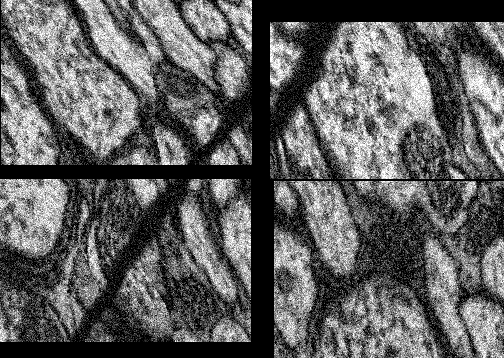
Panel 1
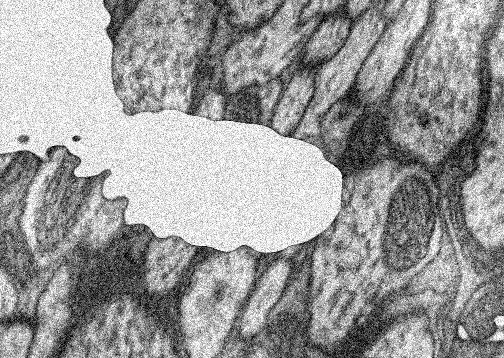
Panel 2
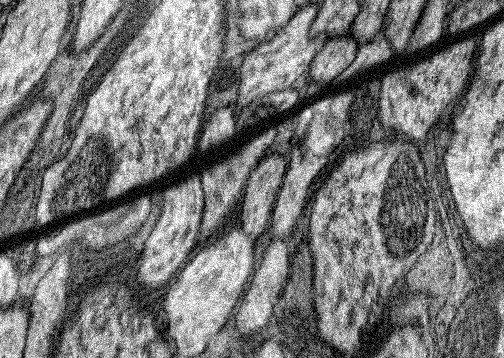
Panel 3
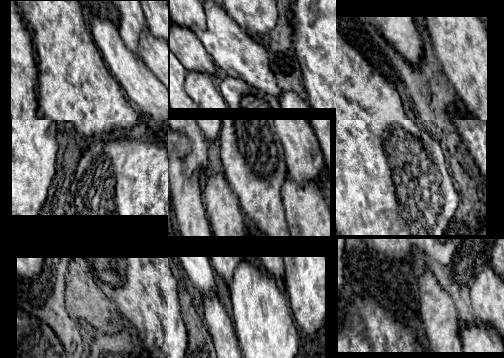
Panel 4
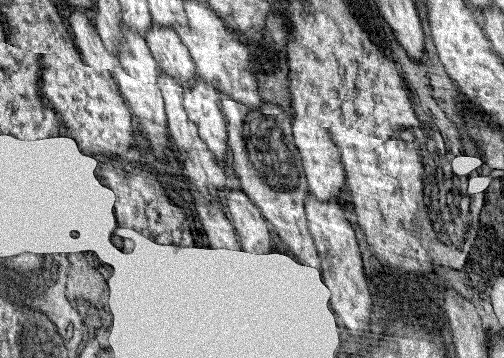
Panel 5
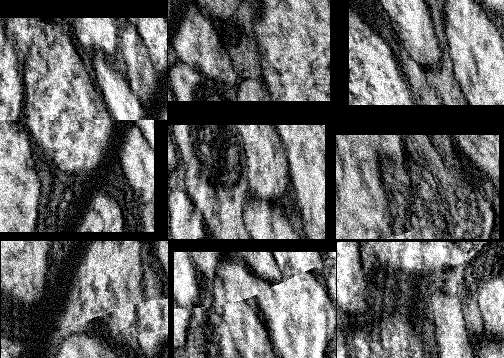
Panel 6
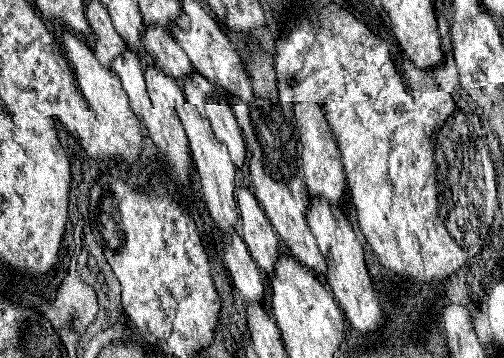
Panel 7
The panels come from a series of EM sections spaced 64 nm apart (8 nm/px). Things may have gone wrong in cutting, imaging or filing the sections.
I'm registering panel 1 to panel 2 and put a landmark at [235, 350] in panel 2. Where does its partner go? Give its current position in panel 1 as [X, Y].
[242, 322]

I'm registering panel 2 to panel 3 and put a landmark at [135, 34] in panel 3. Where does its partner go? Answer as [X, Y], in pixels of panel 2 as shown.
[119, 31]

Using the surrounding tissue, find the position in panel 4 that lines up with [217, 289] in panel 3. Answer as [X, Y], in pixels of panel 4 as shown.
[257, 333]

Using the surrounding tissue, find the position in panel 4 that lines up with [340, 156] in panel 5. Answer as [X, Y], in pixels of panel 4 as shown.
[317, 143]

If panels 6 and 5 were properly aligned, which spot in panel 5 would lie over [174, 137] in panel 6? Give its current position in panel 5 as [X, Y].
[225, 136]

